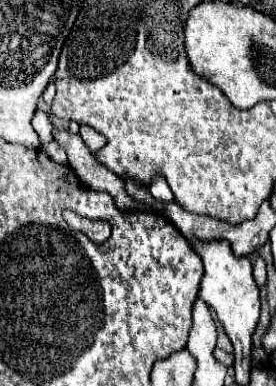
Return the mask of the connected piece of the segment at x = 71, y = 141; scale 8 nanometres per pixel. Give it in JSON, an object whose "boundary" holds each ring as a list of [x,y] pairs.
{"boundary":[[[53,128],[53,140],[67,152],[69,164],[75,170],[77,178],[83,180],[85,186],[93,188],[93,190],[105,190],[115,198],[115,204],[119,208],[131,208],[131,210],[145,210],[141,204],[133,202],[123,188],[123,180],[119,180],[119,176],[115,176],[111,170],[103,168],[93,154],[89,152],[89,148],[83,144],[83,140],[79,138],[79,134],[71,134],[69,130],[59,130]]]}

